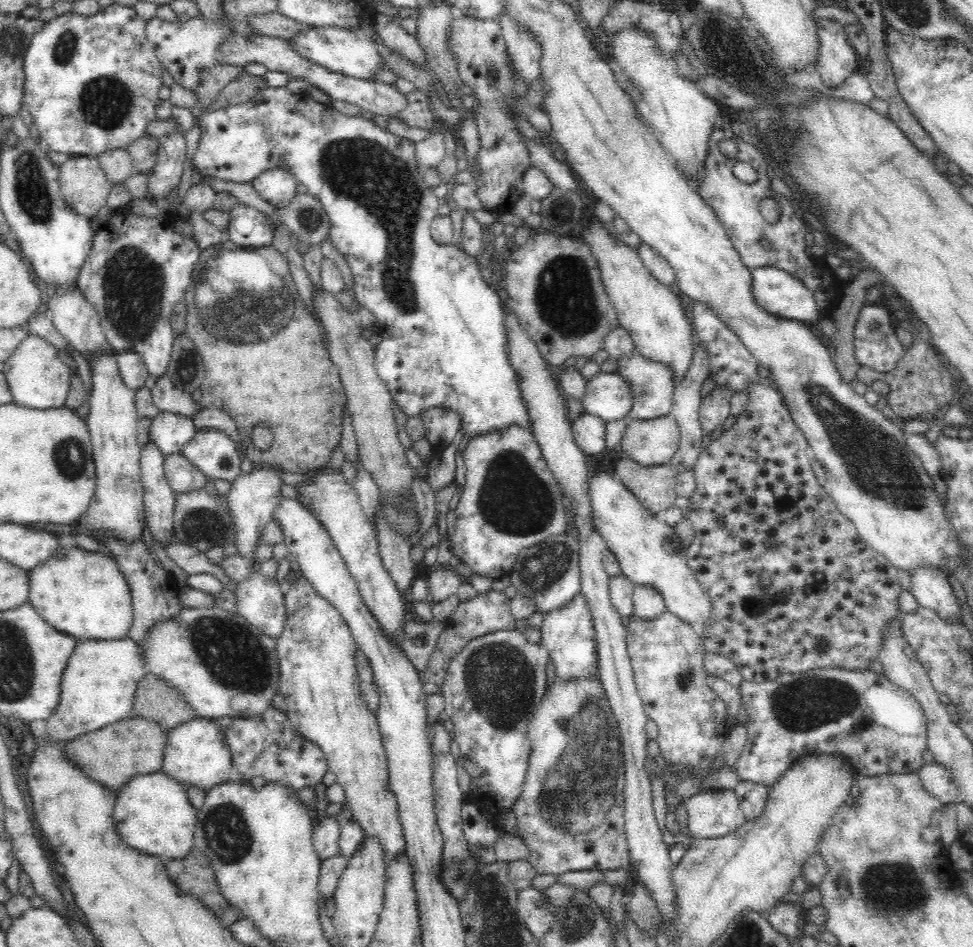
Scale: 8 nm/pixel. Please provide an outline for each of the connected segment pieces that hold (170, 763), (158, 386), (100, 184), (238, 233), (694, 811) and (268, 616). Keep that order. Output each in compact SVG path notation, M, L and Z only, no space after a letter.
M196 717L167 730L162 772L174 777L184 787L197 786L210 790L212 786L226 782L233 766L231 750L225 741L223 730L209 718Z
M166 374L158 376L155 386L151 389L151 396L153 404L162 412L172 412L192 418L202 410L200 405L194 404L192 396L177 390Z
M74 155L61 164L59 169L60 191L62 191L61 193L72 210L90 218L107 208L106 198L115 185L109 181L106 173L102 170L98 157Z
M239 202L229 213L227 238L234 244L245 248L270 245L273 227L262 212Z
M710 789L684 800L687 834L696 838L722 836L747 818L734 790Z
M257 571L244 582L238 583L236 590L237 613L243 616L250 624L259 628L266 636L278 638L282 634L286 622L286 609L284 608L284 588L278 587L276 579L264 579Z

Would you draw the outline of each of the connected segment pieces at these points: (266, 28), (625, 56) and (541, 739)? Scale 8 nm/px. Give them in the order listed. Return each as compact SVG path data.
M277 10L272 11L271 13L264 13L261 15L256 15L254 17L249 18L248 24L258 32L260 35L267 35L270 37L275 37L278 39L284 40L292 40L292 38L296 38L296 36L300 36L299 34L310 27L316 27L312 24L304 24L303 22L298 22L292 20L291 18L285 17L283 14L280 14Z
M639 26L622 28L611 35L614 60L618 62L616 80L620 84L630 82L641 88L643 109L649 124L656 130L661 145L669 152L678 170L685 176L695 176L704 166L704 156L708 154L708 136L712 134L714 122L720 115L716 99L710 98L690 81L677 72L674 56L666 55L651 32Z
M598 675L560 678L547 684L542 702L528 721L529 765L520 796L514 800L517 830L528 847L529 861L540 874L560 875L589 869L630 868L625 833L625 774L620 725L615 719Z

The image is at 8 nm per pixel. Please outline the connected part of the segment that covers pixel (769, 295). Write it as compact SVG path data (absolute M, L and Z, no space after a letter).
M763 266L751 269L751 277L752 294L756 304L770 314L804 323L810 323L811 320L817 321L821 316L815 293L789 271Z

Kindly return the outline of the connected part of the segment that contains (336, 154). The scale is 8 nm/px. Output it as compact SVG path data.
M266 87L254 98L242 104L225 106L218 110L206 112L202 116L200 128L201 133L192 163L196 165L202 177L214 176L214 178L220 178L226 182L252 183L262 172L280 168L291 172L296 177L297 182L305 186L309 194L322 203L330 221L330 240L348 263L354 277L356 304L367 308L378 319L374 331L381 336L381 341L376 345L374 364L378 377L382 379L391 395L395 409L399 409L409 418L410 416L420 417L431 408L453 409L464 422L465 434L470 439L493 431L505 430L512 424L530 430L531 424L529 423L526 405L520 397L516 371L504 353L504 342L506 342L504 339L506 333L504 332L506 329L504 329L504 317L502 317L504 313L502 313L502 305L500 305L500 296L493 287L487 285L486 276L482 272L478 257L460 251L458 247L452 244L440 245L430 237L430 224L436 218L439 207L438 198L434 196L433 190L424 183L422 170L419 168L415 157L414 142L388 133L385 128L377 126L371 119L350 116L340 113L334 108L326 109L324 104L316 102L308 94L304 92L292 93L287 87Z

